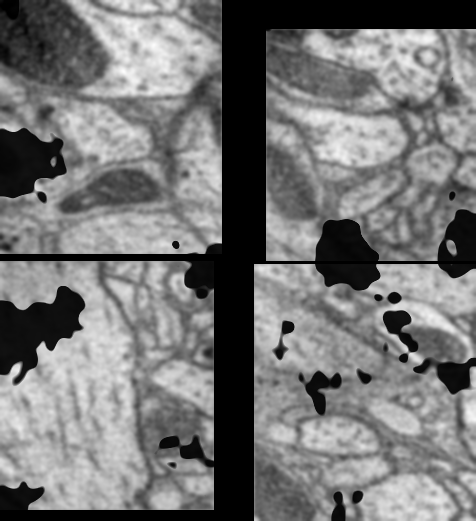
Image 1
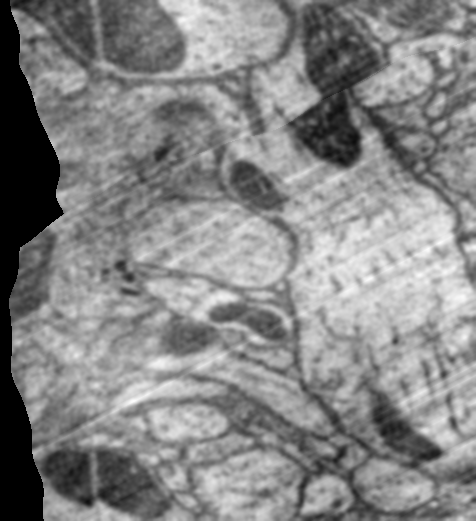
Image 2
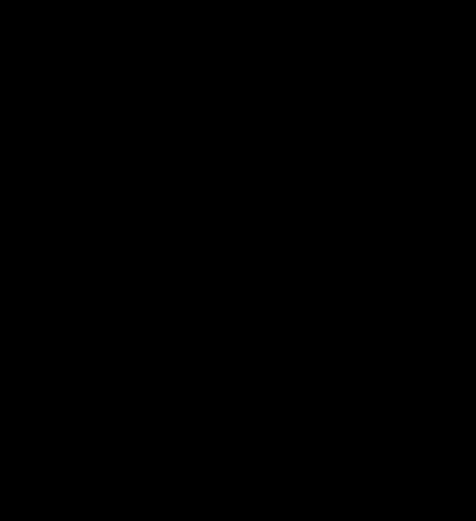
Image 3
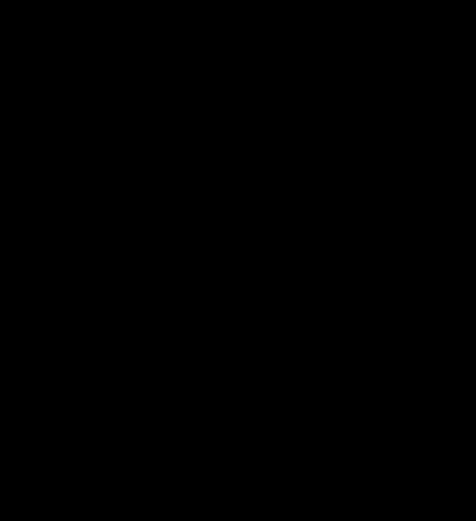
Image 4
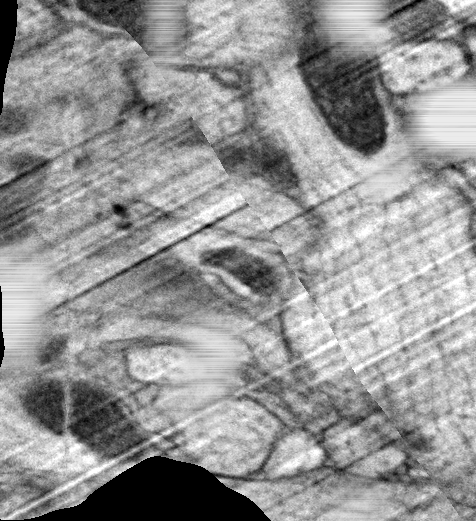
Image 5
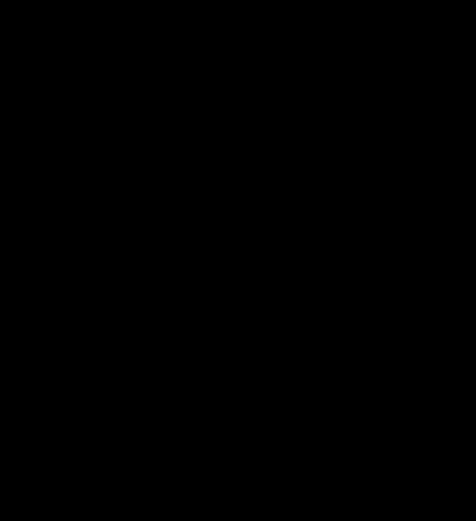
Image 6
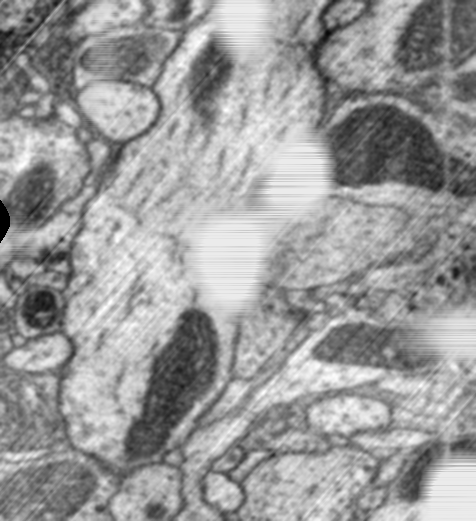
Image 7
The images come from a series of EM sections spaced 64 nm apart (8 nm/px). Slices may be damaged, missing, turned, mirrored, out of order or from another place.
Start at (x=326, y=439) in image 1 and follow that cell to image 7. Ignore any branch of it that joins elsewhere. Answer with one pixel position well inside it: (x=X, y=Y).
(x=342, y=415)

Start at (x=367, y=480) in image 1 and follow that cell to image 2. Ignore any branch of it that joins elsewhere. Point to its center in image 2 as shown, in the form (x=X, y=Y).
(x=213, y=451)

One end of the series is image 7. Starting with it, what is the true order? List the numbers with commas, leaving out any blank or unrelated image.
7, 2, 5, 1

